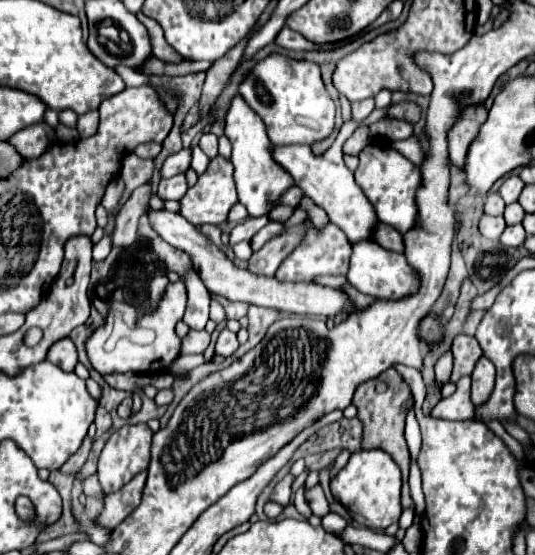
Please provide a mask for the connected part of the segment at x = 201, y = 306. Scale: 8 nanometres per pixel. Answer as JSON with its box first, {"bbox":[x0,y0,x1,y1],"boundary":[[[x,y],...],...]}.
{"bbox":[183,269,211,331],"boundary":[[[189,269],[183,275],[183,281],[185,281],[185,287],[187,287],[187,309],[185,309],[183,321],[191,329],[201,331],[201,329],[205,329],[205,323],[209,321],[209,301],[211,301],[211,295],[205,289],[203,281],[199,279],[197,271]]]}

